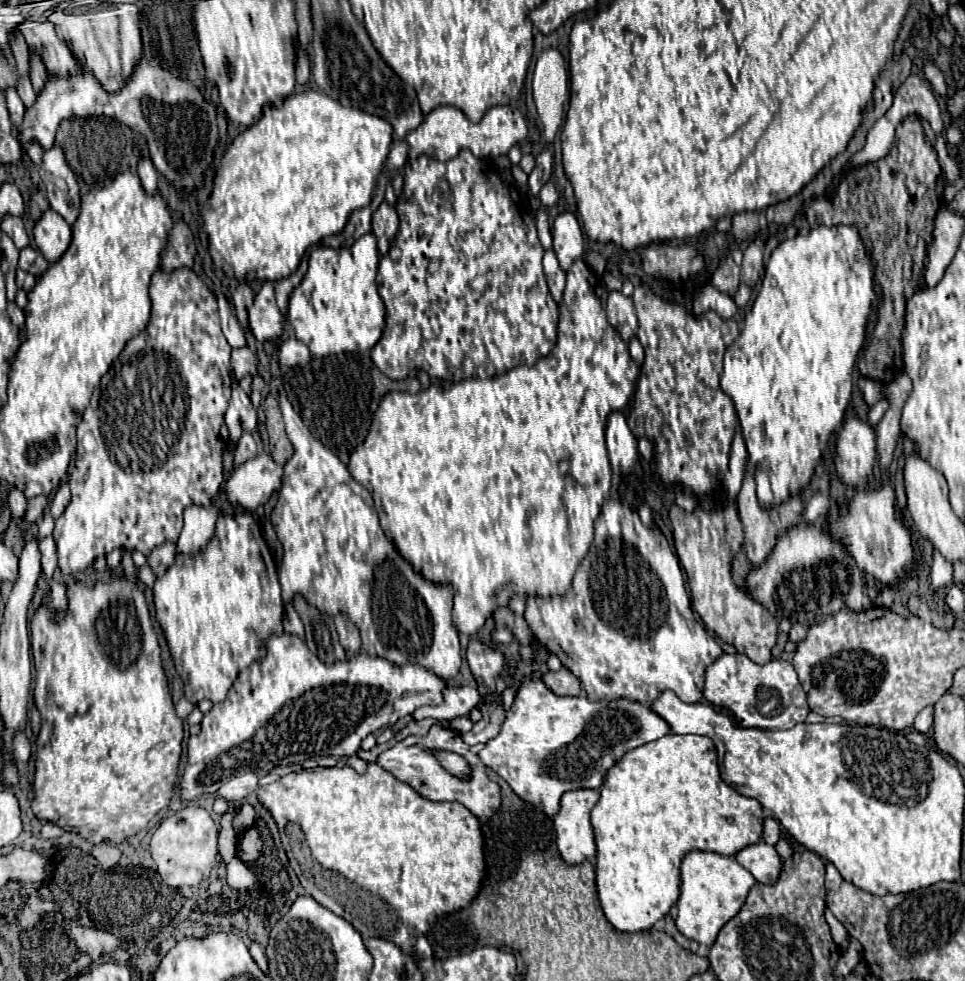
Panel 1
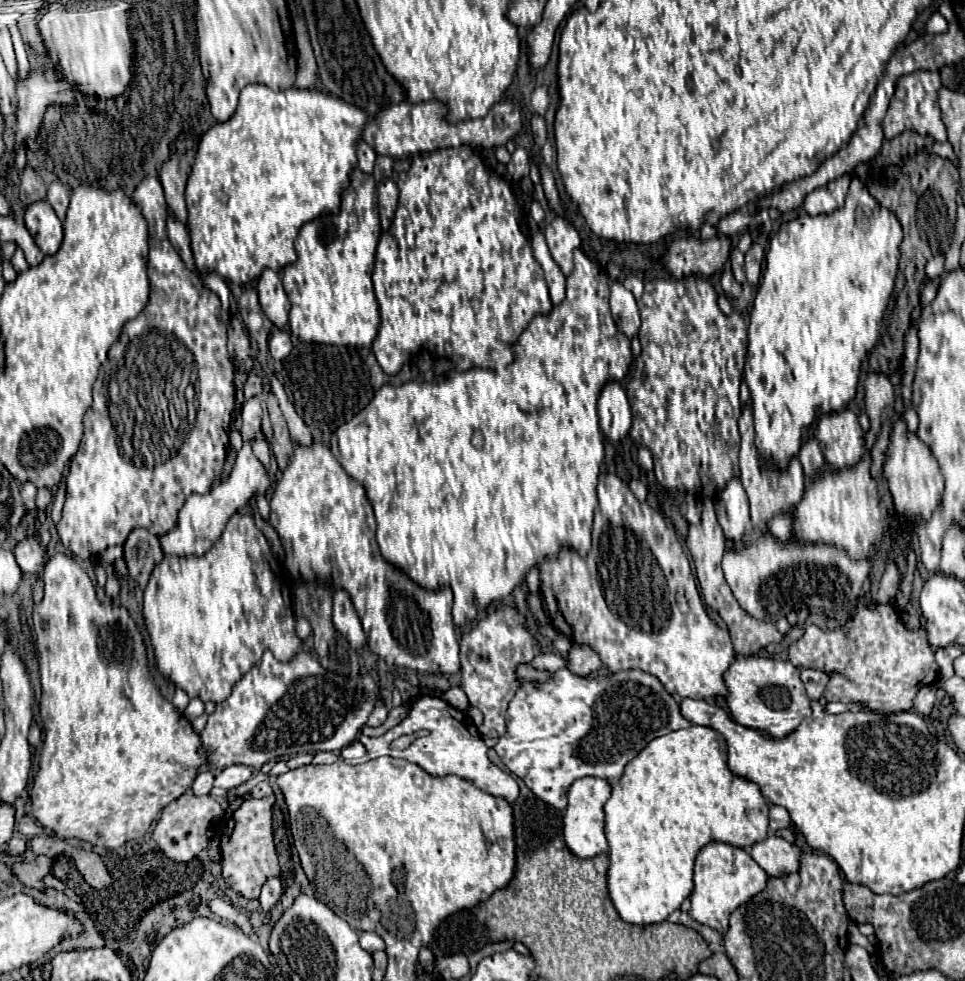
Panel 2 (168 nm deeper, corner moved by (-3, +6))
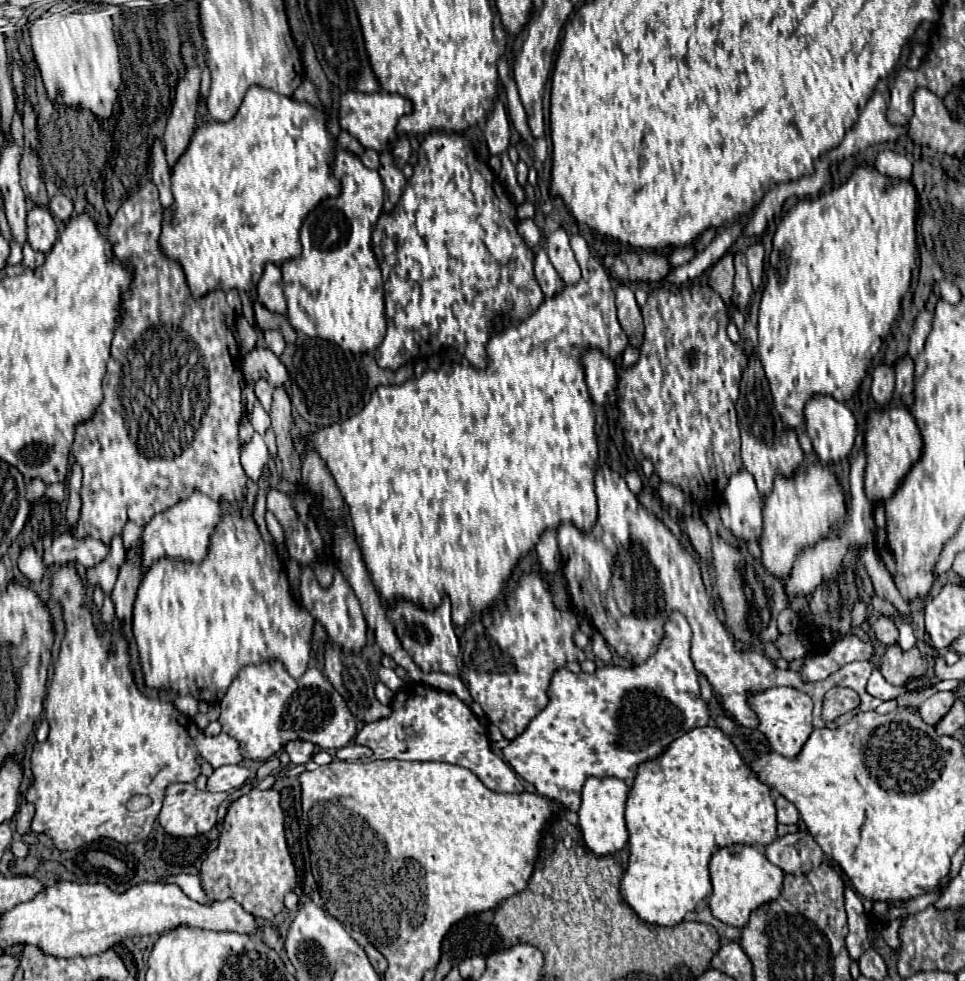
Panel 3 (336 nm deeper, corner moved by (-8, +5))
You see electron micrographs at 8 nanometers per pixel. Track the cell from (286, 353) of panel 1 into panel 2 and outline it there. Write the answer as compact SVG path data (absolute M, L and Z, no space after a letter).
M276 330L268 340L268 348L270 348L270 356L274 360L284 360L292 352L290 334L284 330Z

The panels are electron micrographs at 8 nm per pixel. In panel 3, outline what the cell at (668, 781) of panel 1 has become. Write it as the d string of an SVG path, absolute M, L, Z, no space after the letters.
M699 727L693 729L685 735L681 735L679 739L675 739L665 751L663 755L659 755L657 759L645 761L643 765L639 765L633 787L629 791L629 799L627 799L627 809L625 809L625 821L627 821L627 829L629 829L629 867L621 879L621 895L623 899L635 909L635 913L653 925L677 925L683 921L683 917L687 913L691 913L699 901L703 901L705 897L711 895L711 877L709 877L709 859L711 855L721 849L721 847L729 847L729 845L737 845L737 843L747 843L747 845L769 845L777 839L777 817L775 817L775 803L771 797L771 789L767 783L763 783L759 779L759 775L749 769L749 765L745 763L745 759L741 757L741 753L737 751L737 747L733 745L733 741L719 729L719 727Z

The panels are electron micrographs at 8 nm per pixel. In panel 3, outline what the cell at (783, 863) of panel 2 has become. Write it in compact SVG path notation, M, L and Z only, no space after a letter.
M797 831L775 839L767 845L765 857L785 873L793 875L805 875L823 863L823 851L807 831Z

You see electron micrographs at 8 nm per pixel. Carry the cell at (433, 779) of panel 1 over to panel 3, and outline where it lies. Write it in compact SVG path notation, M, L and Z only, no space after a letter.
M405 683L391 701L391 715L373 723L367 723L355 737L357 745L365 745L373 751L369 761L375 759L403 759L403 761L445 761L453 765L461 765L469 771L473 771L491 791L499 793L521 793L523 785L515 771L503 763L489 745L487 727L473 715L469 705L465 705L455 693L433 689L425 683Z

